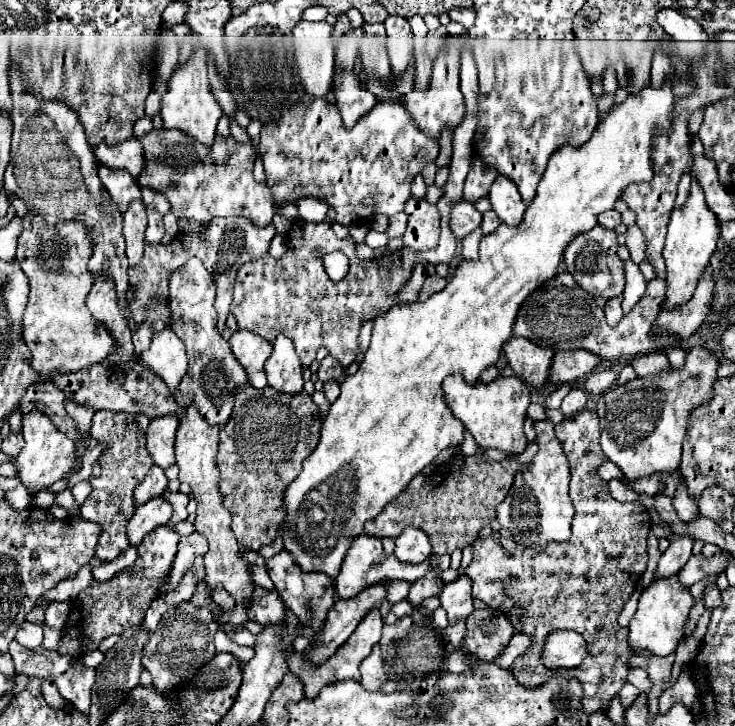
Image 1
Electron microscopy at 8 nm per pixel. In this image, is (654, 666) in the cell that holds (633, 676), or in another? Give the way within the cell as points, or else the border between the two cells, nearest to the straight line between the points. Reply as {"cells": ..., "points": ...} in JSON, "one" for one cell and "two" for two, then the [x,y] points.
{"cells":"two","points":[[631,668],[642,668],[644,669],[644,671],[646,671],[646,673],[648,673],[651,681],[651,689],[650,692],[647,694]]}

